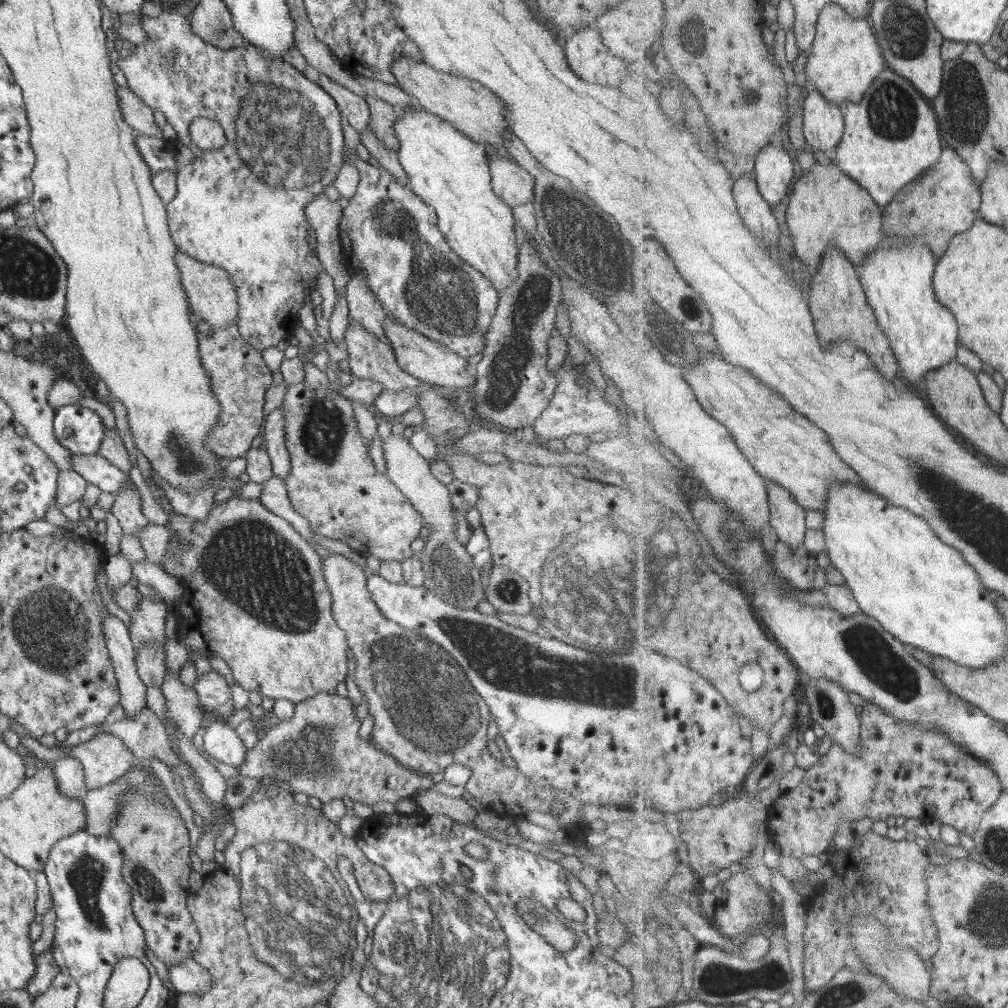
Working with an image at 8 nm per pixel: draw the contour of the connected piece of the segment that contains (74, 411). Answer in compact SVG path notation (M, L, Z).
M79 403L55 409L54 432L71 455L97 454L105 437L105 425L96 411Z

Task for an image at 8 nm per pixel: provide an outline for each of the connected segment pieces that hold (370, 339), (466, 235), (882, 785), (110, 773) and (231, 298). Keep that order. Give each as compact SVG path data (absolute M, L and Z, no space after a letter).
M352 321L352 324L347 326L343 350L348 351L349 367L358 380L372 380L372 382L382 385L383 389L394 392L408 392L421 386L421 382L400 369L390 346L380 342L378 338L374 338L368 330L362 328L362 324L358 324L356 321Z
M420 104L398 109L398 118L393 124L400 143L399 159L407 174L408 186L430 206L437 216L437 227L451 249L473 270L481 272L500 295L514 287L519 272L519 237L515 232L513 208L510 208L494 191L491 185L489 156L485 147L456 130L449 122L424 111Z
M864 702L861 717L863 752L851 754L840 743L835 742L829 753L806 770L807 774L800 786L789 793L783 792L771 806L770 836L783 854L800 859L811 855L825 855L826 850L833 846L832 841L840 831L844 819L854 822L864 818L882 821L895 816L918 818L928 824L936 819L956 826L962 833L974 838L988 811L1005 794L1006 787L996 769L984 758L958 744L947 732L921 722L903 721L879 704Z
M109 731L70 747L70 754L83 766L87 791L104 788L119 779L136 759L125 742Z
M177 248L177 258L181 281L189 296L190 310L196 312L202 321L214 327L236 325L238 321L238 293L235 284L226 274L226 270L200 262Z

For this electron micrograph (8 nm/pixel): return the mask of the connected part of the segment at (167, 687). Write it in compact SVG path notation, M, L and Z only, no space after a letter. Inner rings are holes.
M166 672L160 687L166 701L165 714L173 722L175 730L179 730L179 734L192 739L194 734L202 729L204 716L204 708L199 704L197 692L181 681L180 672Z

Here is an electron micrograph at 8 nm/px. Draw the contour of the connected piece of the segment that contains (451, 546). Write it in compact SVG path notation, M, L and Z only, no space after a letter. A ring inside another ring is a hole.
M390 435L383 440L382 454L386 461L385 474L408 497L422 515L423 522L430 524L432 529L420 556L425 571L424 589L458 609L476 609L478 603L485 600L486 590L479 568L473 563L467 547L455 535L458 525L452 513L453 504L447 484L432 475L430 462L420 456L403 436Z

